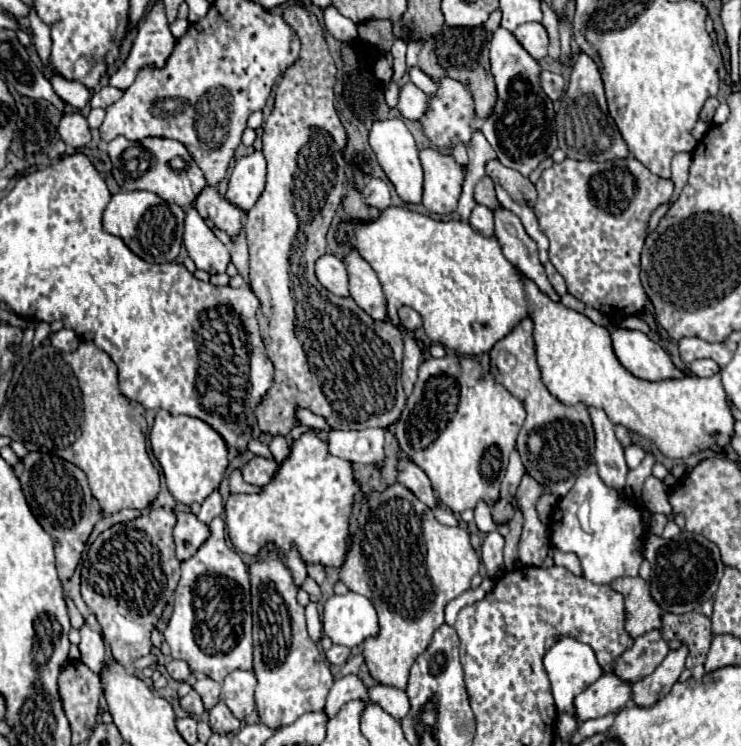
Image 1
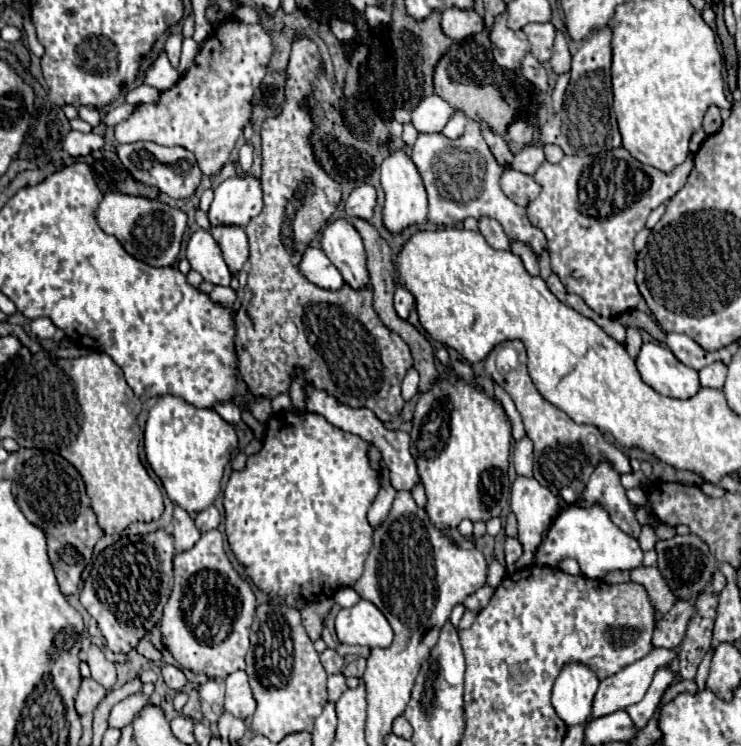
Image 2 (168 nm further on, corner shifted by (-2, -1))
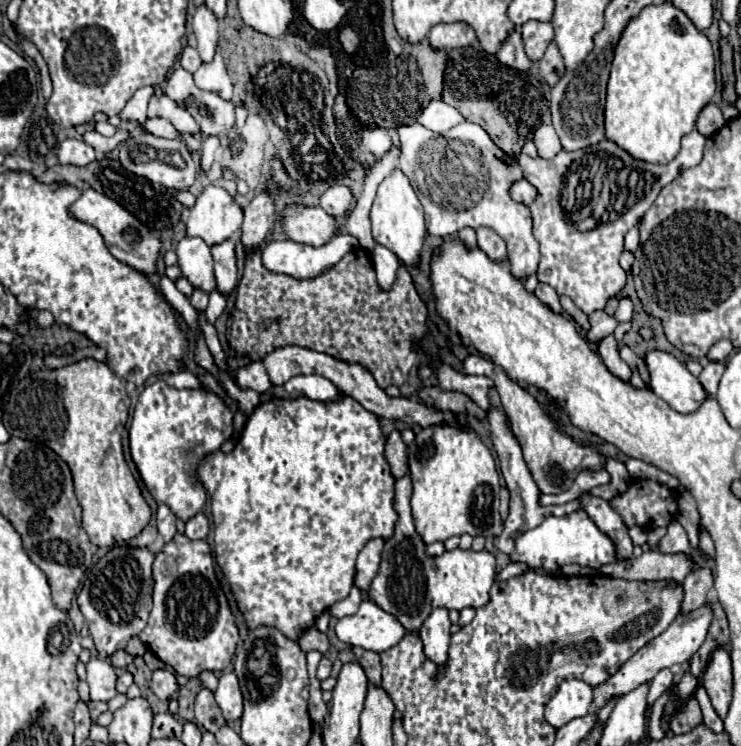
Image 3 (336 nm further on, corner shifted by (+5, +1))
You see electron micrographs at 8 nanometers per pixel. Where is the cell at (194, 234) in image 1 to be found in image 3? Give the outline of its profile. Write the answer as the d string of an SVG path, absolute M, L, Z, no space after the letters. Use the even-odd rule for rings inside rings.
M185 236L177 244L177 258L179 268L185 278L199 290L211 292L215 288L215 274L213 274L213 258L211 250L201 238Z

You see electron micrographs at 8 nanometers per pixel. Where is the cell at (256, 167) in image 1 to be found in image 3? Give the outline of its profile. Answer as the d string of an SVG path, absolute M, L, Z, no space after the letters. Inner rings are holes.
M209 184L191 208L187 236L199 236L209 246L231 238L243 222L243 206L221 186Z

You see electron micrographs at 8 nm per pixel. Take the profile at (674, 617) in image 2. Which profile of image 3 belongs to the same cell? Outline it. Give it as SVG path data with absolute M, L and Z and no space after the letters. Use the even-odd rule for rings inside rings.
M695 568L683 580L681 612L693 612L701 608L713 588L713 574L709 568Z

